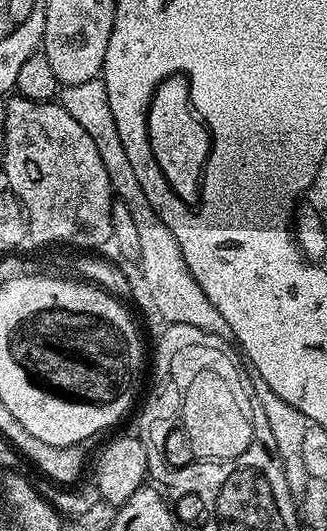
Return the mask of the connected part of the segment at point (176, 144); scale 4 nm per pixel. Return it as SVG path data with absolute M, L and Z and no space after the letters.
M171 75L159 82L147 110L147 140L173 193L185 204L198 204L203 186L203 166L207 163L207 154L211 152L211 136L191 106L191 87L187 84L187 76Z

